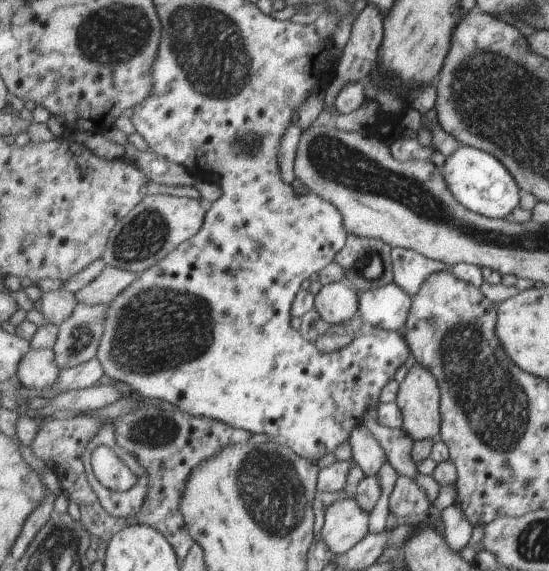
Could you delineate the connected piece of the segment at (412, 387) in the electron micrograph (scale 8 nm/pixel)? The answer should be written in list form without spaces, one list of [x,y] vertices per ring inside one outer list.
[[[420,363],[408,370],[399,385],[396,403],[404,416],[404,430],[416,441],[438,434],[437,379]]]

